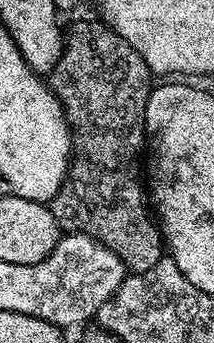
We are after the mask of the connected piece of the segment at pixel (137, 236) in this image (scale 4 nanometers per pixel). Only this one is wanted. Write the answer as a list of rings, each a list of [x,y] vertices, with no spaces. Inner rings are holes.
[[[98,22],[79,23],[66,32],[63,52],[49,76],[49,91],[63,107],[63,118],[71,129],[72,146],[71,165],[63,188],[51,198],[49,206],[64,232],[96,239],[123,262],[128,272],[138,273],[153,269],[157,261],[165,258],[163,233],[149,210],[149,203],[143,200],[145,183],[139,180],[139,150],[145,147],[143,111],[151,95],[153,73],[129,41],[112,31],[106,22]]]

